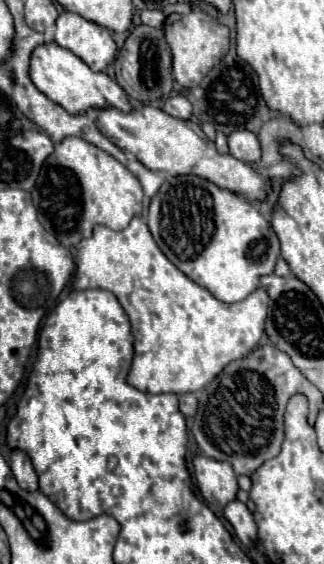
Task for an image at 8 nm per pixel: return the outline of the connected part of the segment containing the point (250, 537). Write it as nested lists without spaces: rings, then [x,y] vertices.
[[[238,500],[230,502],[224,510],[224,516],[232,524],[236,536],[242,540],[242,544],[246,548],[252,548],[258,542],[258,528],[256,528],[252,512],[246,508],[246,504],[242,504]]]

